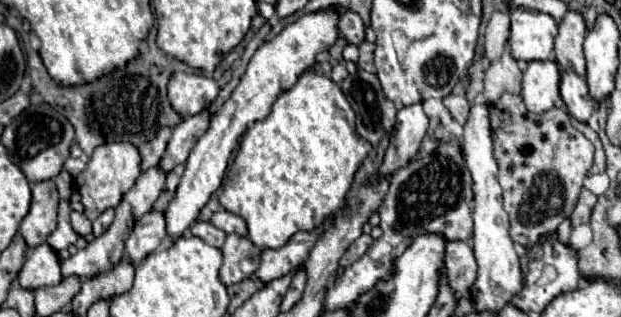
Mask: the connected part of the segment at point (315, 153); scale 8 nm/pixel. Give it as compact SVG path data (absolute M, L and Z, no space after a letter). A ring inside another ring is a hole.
M309 70L309 72L303 72L303 74L299 76L299 80L295 82L293 88L289 88L289 90L285 90L285 92L281 92L281 94L277 96L277 100L273 102L271 112L269 112L267 118L257 120L257 122L243 134L243 140L241 140L241 144L239 144L239 152L237 152L237 156L235 156L235 160L233 160L229 172L227 172L227 178L225 178L225 182L223 182L223 192L219 192L219 202L221 202L221 206L223 206L225 210L241 216L241 218L247 222L249 238L251 238L251 242L253 242L255 246L259 246L259 248L281 248L295 232L315 228L317 224L325 222L331 214L337 212L337 208L341 208L341 206L345 204L343 200L345 200L345 196L347 196L347 192L349 192L349 188L351 188L351 184L353 184L355 172L359 170L361 162L367 158L369 152L371 152L371 144L357 134L357 130L355 130L355 112L353 112L351 104L347 102L345 94L341 92L341 88L339 88L331 78L327 78L325 74L315 74L315 72Z

